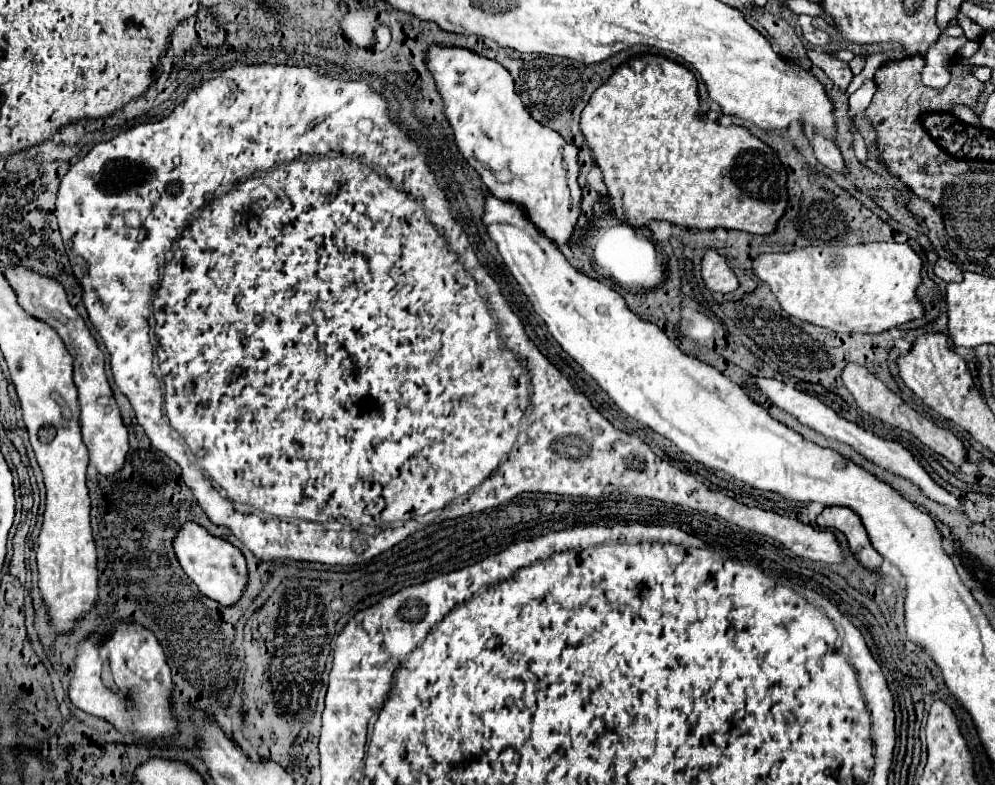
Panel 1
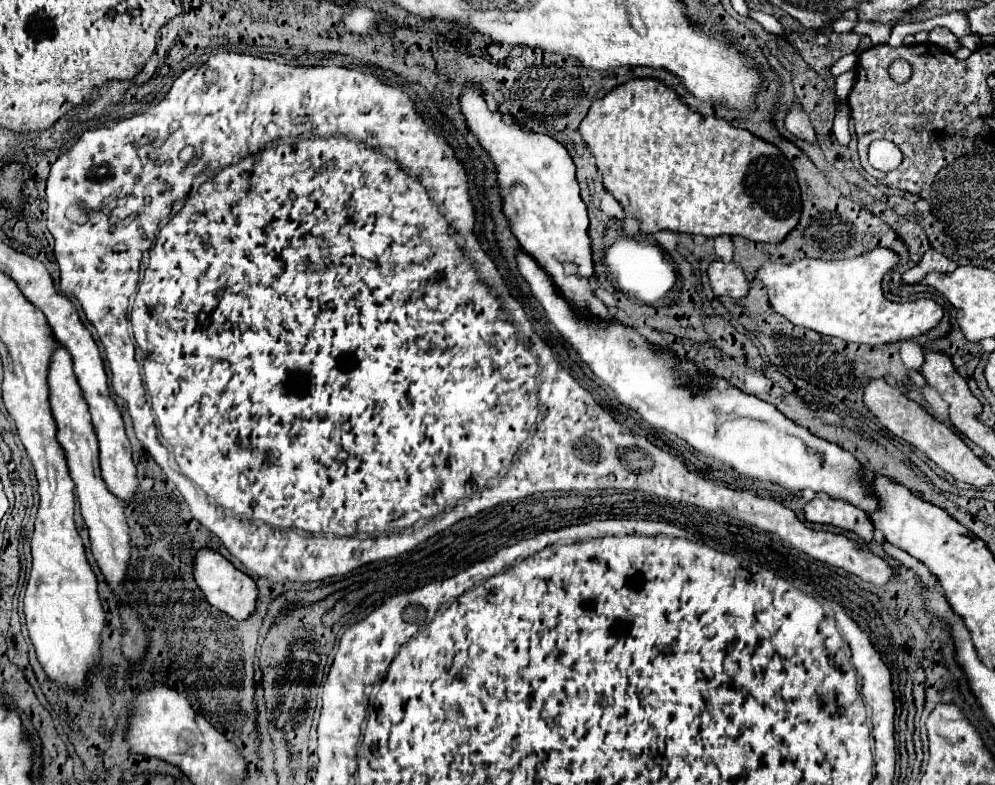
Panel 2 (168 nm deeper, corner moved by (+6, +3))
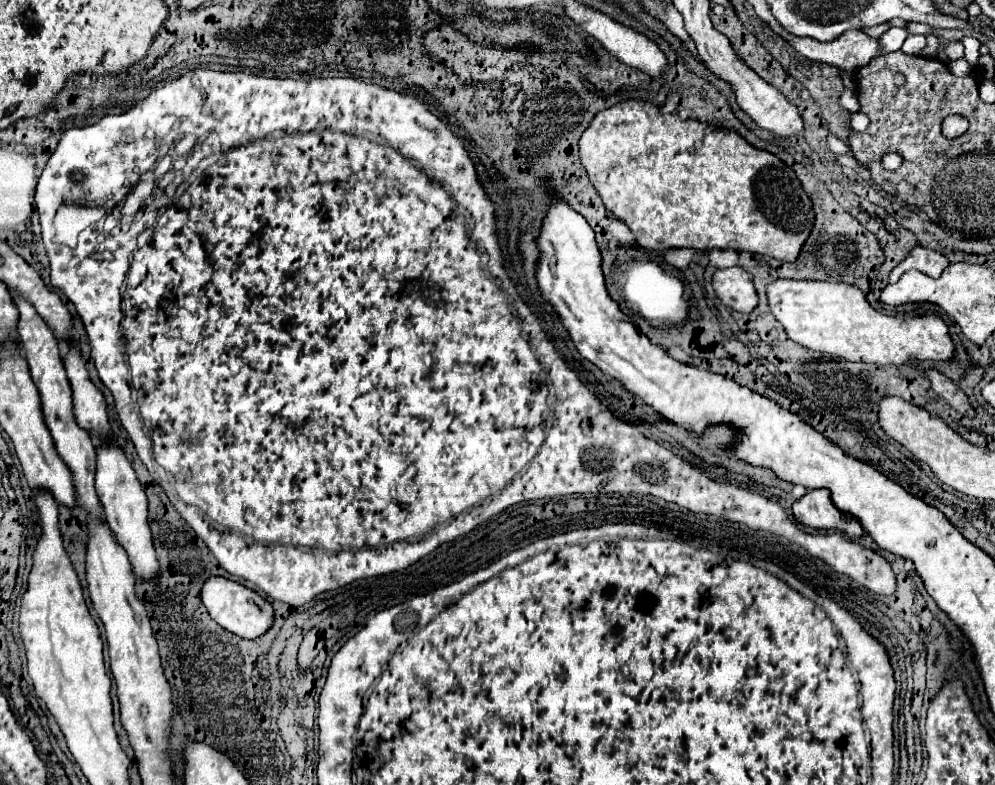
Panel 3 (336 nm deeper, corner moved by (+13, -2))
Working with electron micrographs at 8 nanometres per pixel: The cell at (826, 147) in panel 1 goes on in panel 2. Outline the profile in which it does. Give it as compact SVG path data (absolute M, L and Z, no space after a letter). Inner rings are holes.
M791 109L785 117L785 127L787 131L791 131L795 137L811 143L811 145L817 145L817 135L815 135L815 129L807 117L805 111L801 109Z

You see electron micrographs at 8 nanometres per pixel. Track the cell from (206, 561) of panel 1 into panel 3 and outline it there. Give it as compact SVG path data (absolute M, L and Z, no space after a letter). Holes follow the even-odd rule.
M212 576L210 580L206 580L206 584L202 586L202 602L204 602L210 618L218 626L222 626L224 630L228 630L240 638L246 638L246 640L254 640L254 638L262 636L274 624L274 608L268 600L264 600L254 590L250 590L242 584L220 578L220 576Z

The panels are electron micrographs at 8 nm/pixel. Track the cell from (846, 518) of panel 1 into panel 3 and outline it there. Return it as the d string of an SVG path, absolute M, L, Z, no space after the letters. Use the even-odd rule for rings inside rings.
M826 488L810 490L806 496L794 502L792 512L794 512L794 518L808 528L836 530L850 538L862 536L860 522L854 516L840 512L830 500L830 492Z

